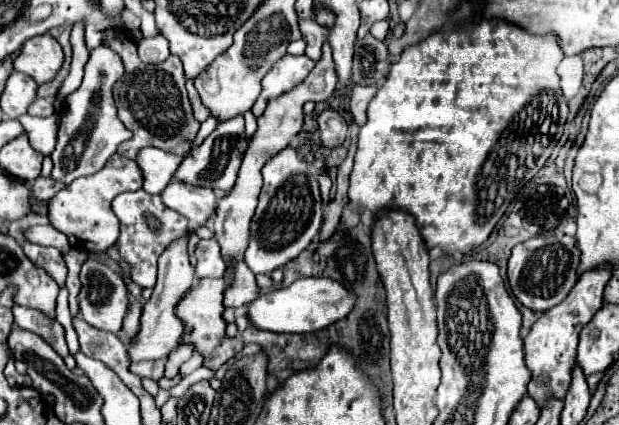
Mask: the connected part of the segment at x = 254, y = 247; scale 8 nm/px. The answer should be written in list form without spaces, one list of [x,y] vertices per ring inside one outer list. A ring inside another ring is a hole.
[[[284,148],[272,156],[264,168],[264,186],[260,192],[256,214],[250,222],[250,240],[244,252],[244,262],[254,274],[270,274],[294,260],[318,234],[322,224],[322,200],[318,180],[308,164],[298,158],[294,148]]]

